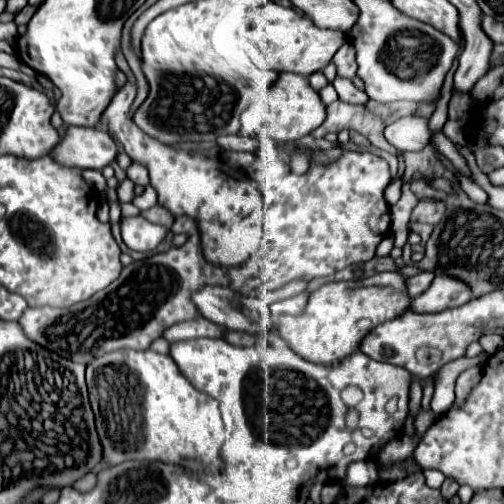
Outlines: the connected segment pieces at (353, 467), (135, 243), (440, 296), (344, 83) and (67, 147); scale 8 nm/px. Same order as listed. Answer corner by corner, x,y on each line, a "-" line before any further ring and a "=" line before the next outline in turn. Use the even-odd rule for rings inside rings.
374,461
354,462
347,469
343,484
351,487
366,487
378,482
377,475
377,464
=
142,215
122,219
122,239
134,251
152,251
166,237
166,227
150,223
=
436,277
422,295
414,297
414,301
410,303
410,311
438,313
444,309
460,307
470,299
472,299
470,289
466,289
466,285
460,285
458,281
450,281
450,277
=
336,77
334,81
334,89
340,97
340,101
346,101
346,103
356,103
356,105
366,105
368,103
368,97
364,91
358,91
350,79
342,79
342,77
=
68,127
64,139
50,151
56,163
78,169
104,169
114,163
116,141
100,127

